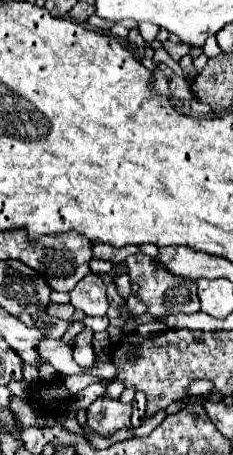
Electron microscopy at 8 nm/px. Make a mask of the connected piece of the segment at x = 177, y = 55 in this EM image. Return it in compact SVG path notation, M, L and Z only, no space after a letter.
M163 42L163 48L167 48L167 53L175 61L179 61L184 55L189 54L191 46L183 43L174 44L172 42Z

